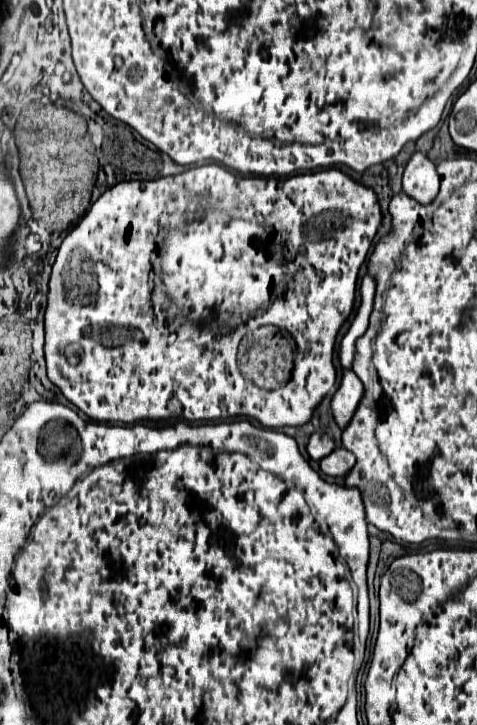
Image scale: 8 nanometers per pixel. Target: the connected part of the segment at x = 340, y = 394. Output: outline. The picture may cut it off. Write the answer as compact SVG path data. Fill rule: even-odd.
M344 370L340 388L332 396L332 414L340 428L348 426L348 422L352 420L352 416L358 410L362 396L364 396L364 386L362 386L360 378L352 370Z

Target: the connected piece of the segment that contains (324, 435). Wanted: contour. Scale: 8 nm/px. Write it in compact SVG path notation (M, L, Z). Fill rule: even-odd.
M314 432L314 434L310 436L308 454L310 454L312 460L326 458L332 450L336 450L336 444L334 444L334 438L332 438L328 432Z

